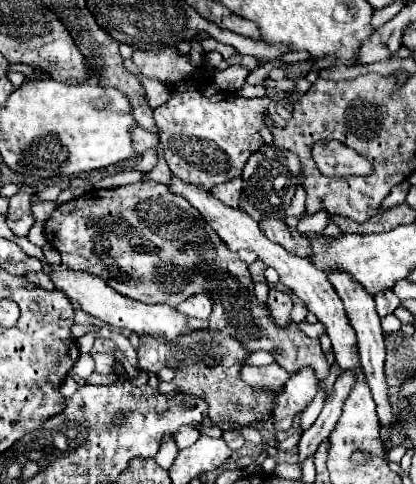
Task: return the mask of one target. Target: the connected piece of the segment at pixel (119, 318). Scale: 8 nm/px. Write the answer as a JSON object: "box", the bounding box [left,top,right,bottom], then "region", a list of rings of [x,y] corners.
{"box":[49,264,187,340],"region":[[[65,264],[49,266],[49,278],[55,284],[55,290],[65,292],[65,296],[69,300],[77,302],[83,312],[87,312],[87,314],[91,314],[91,316],[115,326],[115,328],[133,330],[139,336],[157,336],[157,338],[163,338],[163,340],[175,340],[177,336],[181,336],[181,330],[185,326],[185,320],[187,320],[175,308],[167,308],[167,304],[149,306],[149,304],[141,304],[137,300],[129,300],[127,296],[121,296],[119,292],[115,292],[101,276],[71,270]]]}

